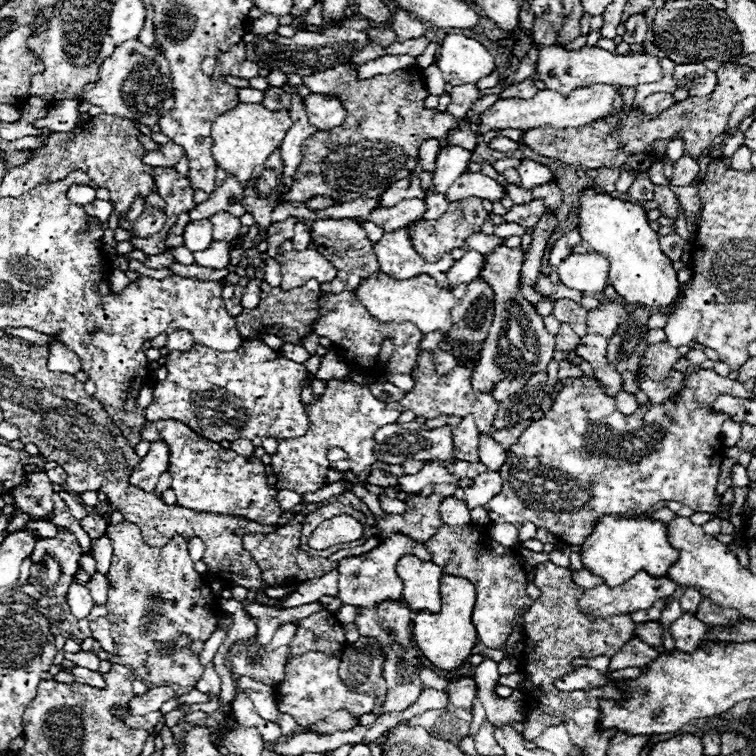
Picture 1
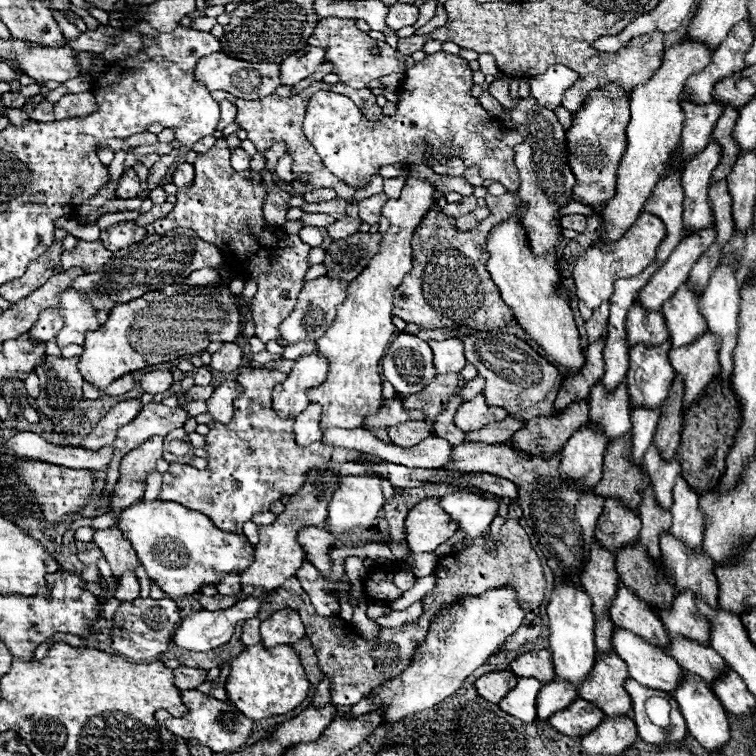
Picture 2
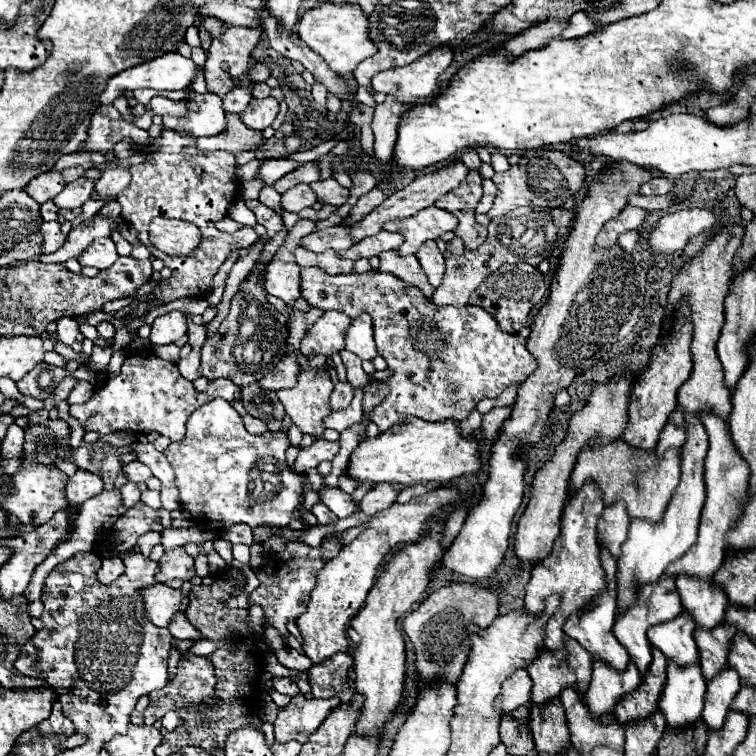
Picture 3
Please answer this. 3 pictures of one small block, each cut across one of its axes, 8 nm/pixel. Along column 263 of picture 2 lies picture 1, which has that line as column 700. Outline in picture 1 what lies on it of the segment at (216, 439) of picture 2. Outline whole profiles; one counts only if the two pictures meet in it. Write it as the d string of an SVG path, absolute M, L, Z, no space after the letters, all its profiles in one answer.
M700 368L698 372L686 374L684 380L686 380L686 386L684 386L684 390L682 390L676 398L672 398L672 400L668 400L668 402L664 402L664 404L644 404L644 406L640 406L640 410L638 410L636 414L626 416L626 414L622 414L622 412L616 410L616 400L614 400L614 396L606 396L606 394L604 394L604 386L602 386L598 380L586 378L586 376L566 378L564 384L562 384L562 390L558 392L558 396L556 396L556 400L554 400L554 404L552 404L552 408L550 408L550 412L544 414L540 420L534 420L532 426L528 426L528 428L524 430L524 434L510 446L508 458L506 458L504 466L500 468L502 492L496 494L496 498L492 498L492 500L488 502L488 506L484 506L484 508L488 510L488 514L490 514L490 520L492 520L494 524L508 522L508 524L512 524L512 526L516 526L516 528L520 528L520 526L526 524L526 522L534 522L538 528L546 528L548 532L552 532L554 536L562 538L564 542L574 544L574 546L580 546L580 544L588 538L588 534L592 534L592 528L594 528L594 524L596 524L598 518L608 516L608 514L610 514L610 516L642 516L650 506L654 506L656 502L664 502L664 500L682 502L682 504L690 506L690 508L696 510L696 512L708 512L708 514L714 514L716 518L722 518L724 514L728 514L728 512L732 510L732 504L728 504L728 506L722 504L722 502L720 502L720 496L716 494L716 484L718 484L718 476L720 476L720 464L712 464L712 460L714 460L714 456L718 456L718 454L722 452L722 448L724 448L720 428L722 428L722 422L726 422L726 420L730 420L730 418L728 418L728 416L696 416L696 412L698 412L698 414L708 414L708 410L712 408L712 404L716 402L716 398L718 398L720 394L732 394L732 388L734 388L736 382L730 380L730 378L718 376L714 370L704 370L704 368Z

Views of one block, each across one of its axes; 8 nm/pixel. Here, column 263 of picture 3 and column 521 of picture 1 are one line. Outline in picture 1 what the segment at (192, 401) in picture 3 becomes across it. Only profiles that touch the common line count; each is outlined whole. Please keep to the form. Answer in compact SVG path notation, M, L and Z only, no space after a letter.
M522 420L516 426L510 428L502 428L492 432L492 438L496 438L496 442L500 442L500 446L504 446L504 450L508 450L512 446L512 442L516 442L516 438L520 438L520 434L532 424L532 420Z

